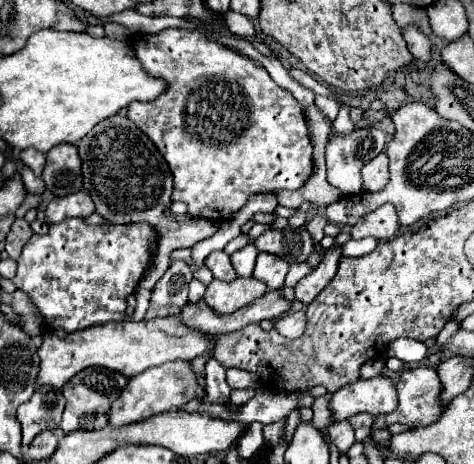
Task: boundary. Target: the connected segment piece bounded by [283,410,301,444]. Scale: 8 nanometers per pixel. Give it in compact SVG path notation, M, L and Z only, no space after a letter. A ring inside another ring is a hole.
M293 410L286 419L284 426L284 441L289 444L296 427L300 424L300 412L299 410Z

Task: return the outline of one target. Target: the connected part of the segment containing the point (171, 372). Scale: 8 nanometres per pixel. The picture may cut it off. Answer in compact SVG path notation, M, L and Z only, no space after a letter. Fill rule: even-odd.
M176 360L176 362L166 362L162 366L156 366L156 368L148 368L136 376L132 376L128 380L122 396L118 396L112 402L110 426L120 428L126 424L142 422L150 416L156 416L156 414L172 410L172 408L182 408L182 404L196 398L196 392L198 392L198 382L196 382L190 362Z

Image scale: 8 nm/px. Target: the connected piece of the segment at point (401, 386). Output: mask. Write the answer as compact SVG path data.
M418 366L418 368L412 368L412 370L404 370L400 374L400 380L396 382L396 392L398 392L398 406L396 406L396 410L386 414L386 416L378 416L374 420L376 428L390 426L394 422L406 424L410 428L428 426L428 424L434 424L440 418L440 414L444 412L444 406L442 406L442 400L440 400L442 384L440 384L436 368L432 368L432 366Z

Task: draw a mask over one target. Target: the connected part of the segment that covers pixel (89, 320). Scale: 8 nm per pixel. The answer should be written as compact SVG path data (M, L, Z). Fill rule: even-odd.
M68 218L58 224L52 224L48 234L34 234L26 242L18 258L18 274L14 278L14 284L32 298L32 302L42 312L46 324L52 330L62 328L66 332L76 332L96 324L120 322L126 316L126 296L130 296L136 290L144 270L148 268L152 246L156 246L158 240L160 236L156 228L152 228L150 224L88 226L80 218Z

